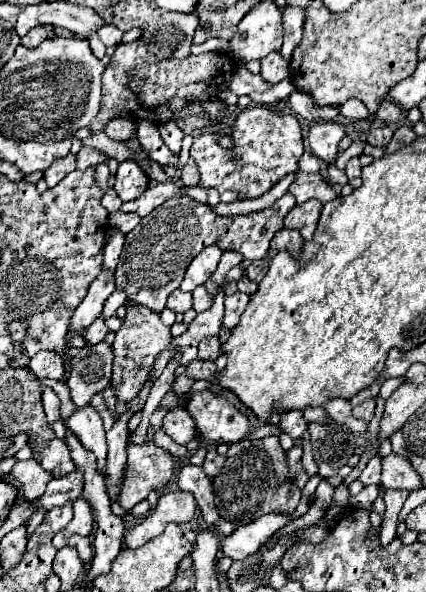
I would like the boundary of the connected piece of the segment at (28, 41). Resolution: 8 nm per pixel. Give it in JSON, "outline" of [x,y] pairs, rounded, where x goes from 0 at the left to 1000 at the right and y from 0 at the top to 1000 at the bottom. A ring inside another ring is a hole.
{"outline":[[[82,44],[77,51],[68,51],[68,54],[49,64],[49,74],[54,74],[59,81],[87,81],[106,64],[110,64],[106,47],[101,47],[101,44]]]}

